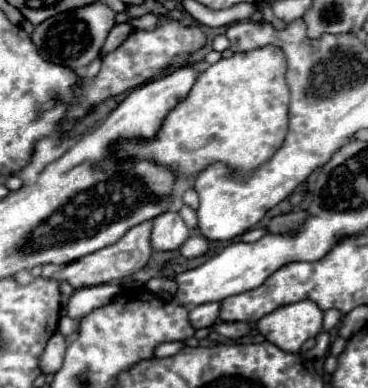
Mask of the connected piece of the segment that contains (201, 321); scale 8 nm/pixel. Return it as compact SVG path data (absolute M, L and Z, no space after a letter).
M204 303L204 305L190 307L188 319L190 319L190 323L192 323L194 329L212 327L216 323L216 319L218 319L218 309L220 309L218 303Z

